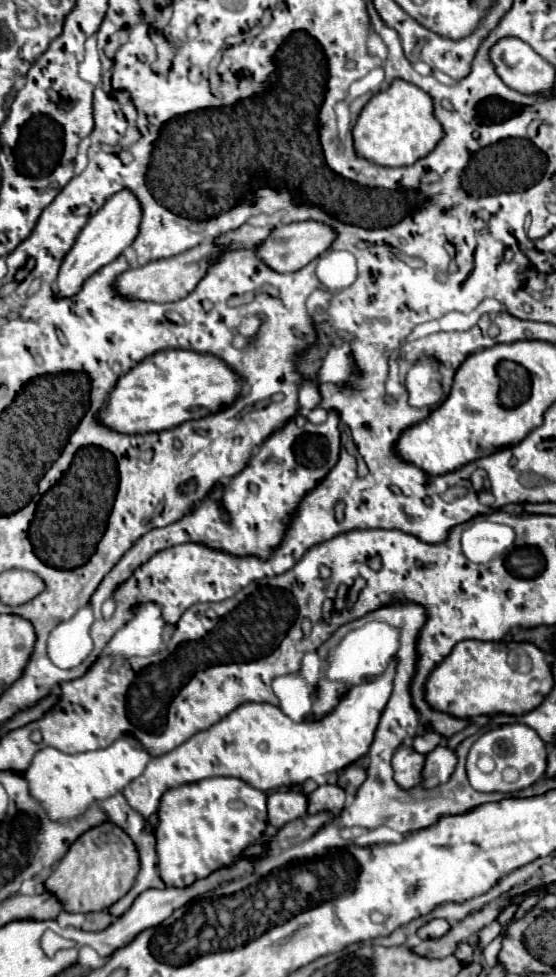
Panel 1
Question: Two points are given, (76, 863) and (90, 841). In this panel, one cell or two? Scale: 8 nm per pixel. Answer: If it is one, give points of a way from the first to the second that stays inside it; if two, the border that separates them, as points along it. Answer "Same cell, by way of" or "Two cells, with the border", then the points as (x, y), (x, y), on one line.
Same cell, by way of (90, 855)

